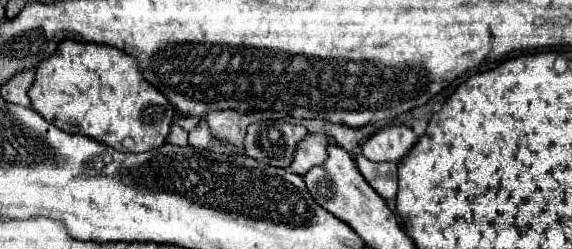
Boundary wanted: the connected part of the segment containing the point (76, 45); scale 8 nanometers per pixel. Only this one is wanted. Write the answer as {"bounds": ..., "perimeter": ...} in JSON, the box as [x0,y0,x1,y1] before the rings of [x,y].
{"bounds":[28,40,174,152],"perimeter":[[[64,40],[48,60],[42,60],[36,68],[34,84],[28,90],[32,110],[36,110],[44,120],[56,124],[60,130],[86,134],[96,142],[112,146],[120,152],[148,152],[158,148],[166,142],[170,132],[174,108],[168,104],[168,98],[152,88],[148,80],[142,76],[138,60],[128,56],[124,50],[114,46],[102,46],[92,42],[78,42],[78,40]]]}

